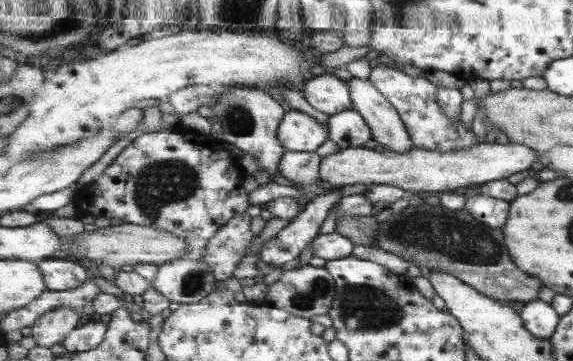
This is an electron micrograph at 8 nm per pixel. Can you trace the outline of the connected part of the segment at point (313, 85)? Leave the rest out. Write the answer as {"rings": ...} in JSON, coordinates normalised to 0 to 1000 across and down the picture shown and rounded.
{"rings":[[[574,202],[539,213],[529,244],[531,269],[553,302],[579,324],[618,299],[607,224]]]}

